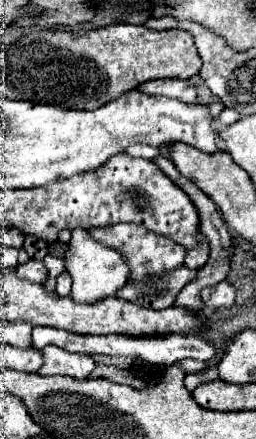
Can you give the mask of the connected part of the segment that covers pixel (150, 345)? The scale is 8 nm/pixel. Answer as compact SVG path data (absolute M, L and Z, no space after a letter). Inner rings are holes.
M33 327L33 349L41 351L43 347L55 343L57 347L63 347L67 351L73 353L87 353L87 355L95 355L95 353L103 353L103 355L111 355L111 357L139 357L147 363L153 365L171 365L179 359L191 357L191 359L199 359L199 361L207 361L215 355L213 347L205 341L199 339L197 335L157 335L157 337L127 337L127 335L77 335L77 333L69 333L69 331L59 331L53 327Z

